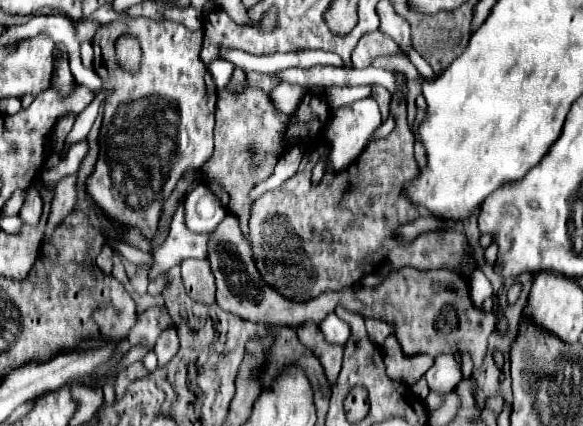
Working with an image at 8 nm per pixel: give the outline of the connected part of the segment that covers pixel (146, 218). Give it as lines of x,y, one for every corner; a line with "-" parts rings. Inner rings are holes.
124,16
124,20
102,26
94,40
94,70
104,80
104,90
112,94
106,98
106,112
100,130
100,156
96,170
88,180
88,192
94,204
106,218
122,228
138,228
146,240
152,240
158,230
158,220
164,200
172,194
176,182
188,170
198,170
212,154
212,130
214,130
214,108
216,108
216,86
214,80
200,60
202,32
192,32
184,24
174,20
150,20
-
122,36
134,36
140,42
142,60
136,74
124,74
116,60
116,40

